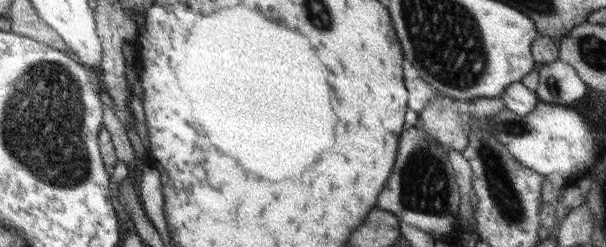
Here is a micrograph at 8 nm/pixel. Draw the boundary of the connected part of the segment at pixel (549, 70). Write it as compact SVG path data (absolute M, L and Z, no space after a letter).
M560 60L541 64L539 85L536 92L546 104L568 106L580 100L586 94L586 82L580 78L576 68Z

